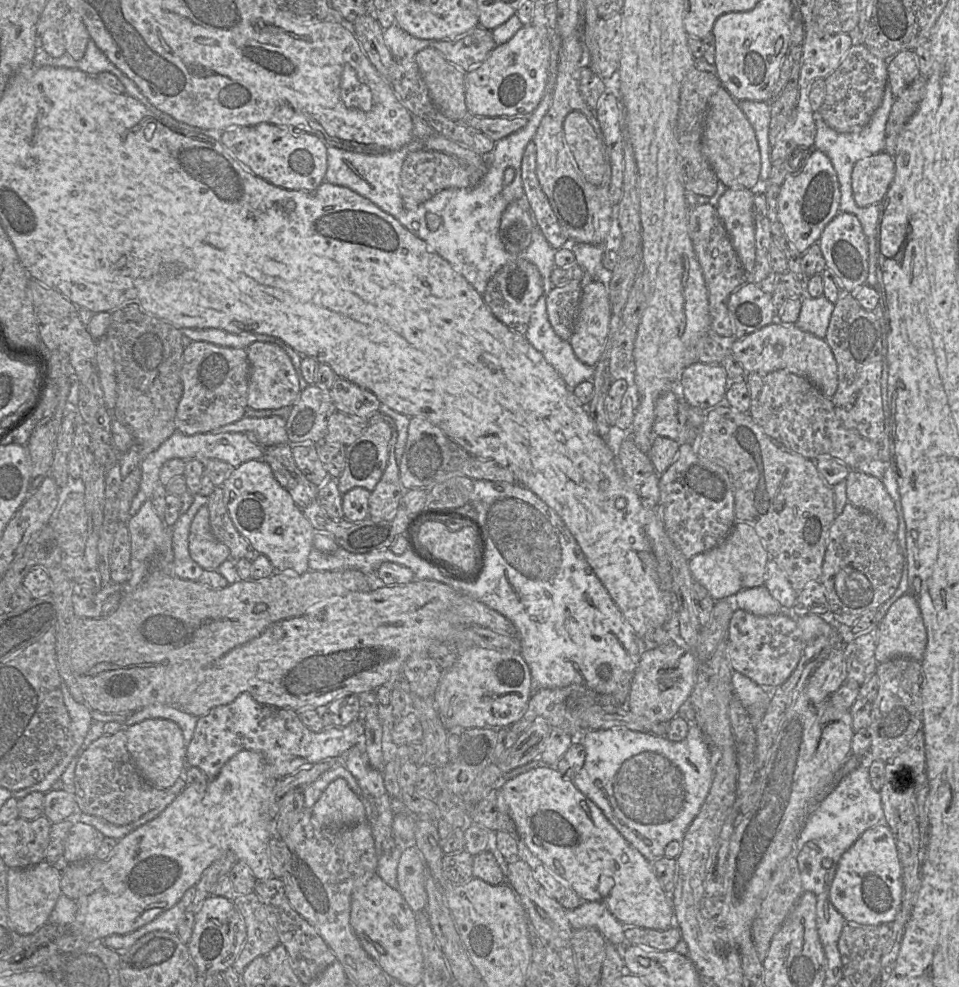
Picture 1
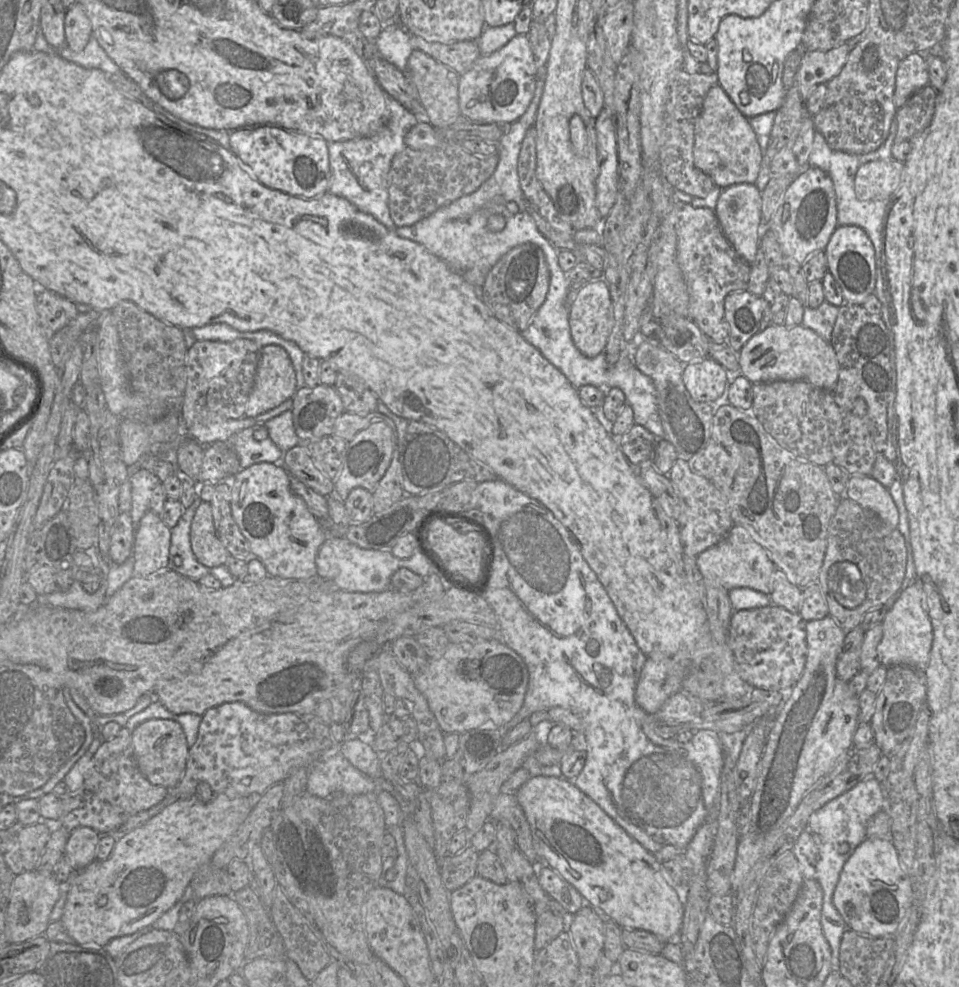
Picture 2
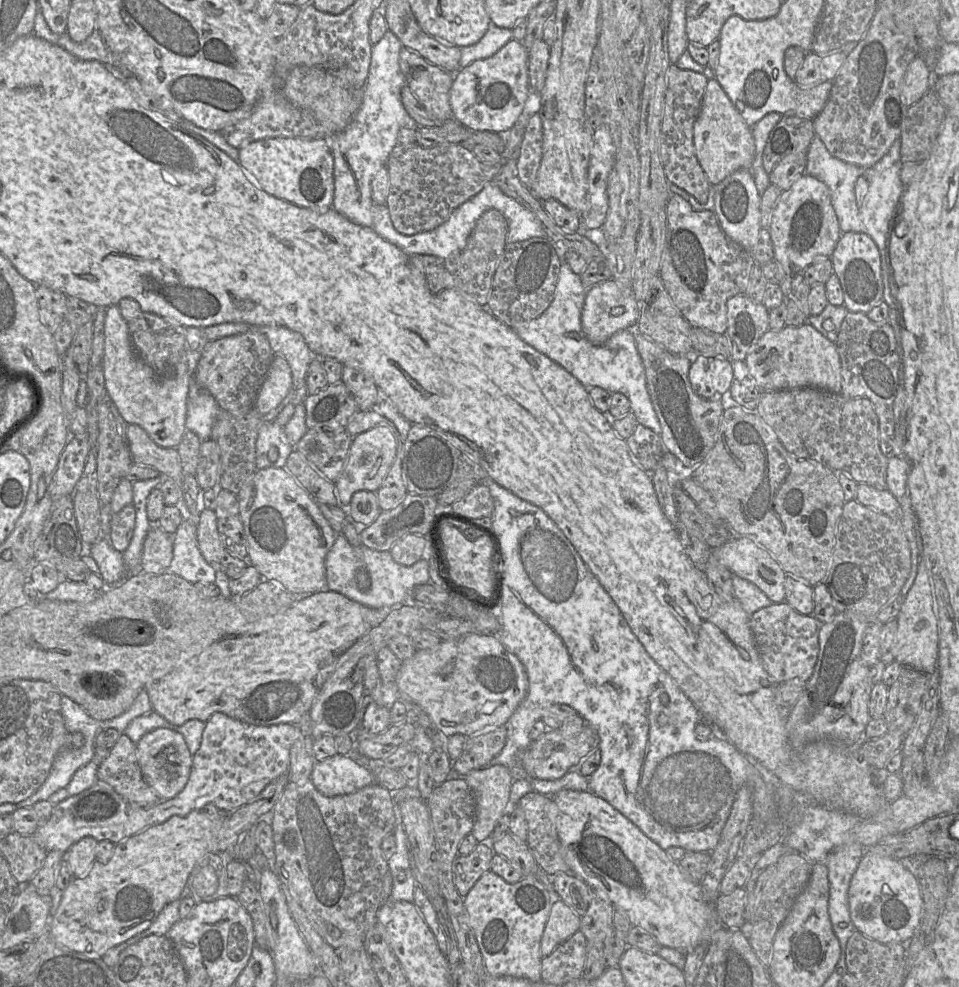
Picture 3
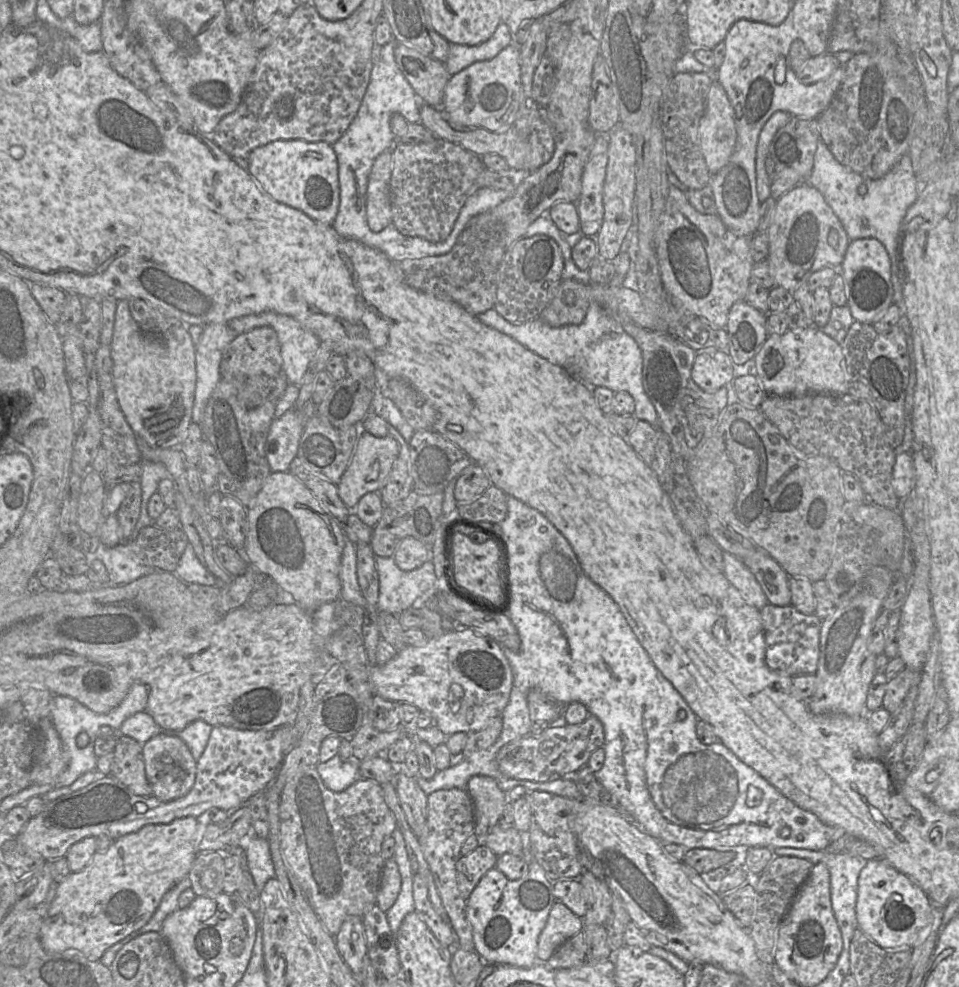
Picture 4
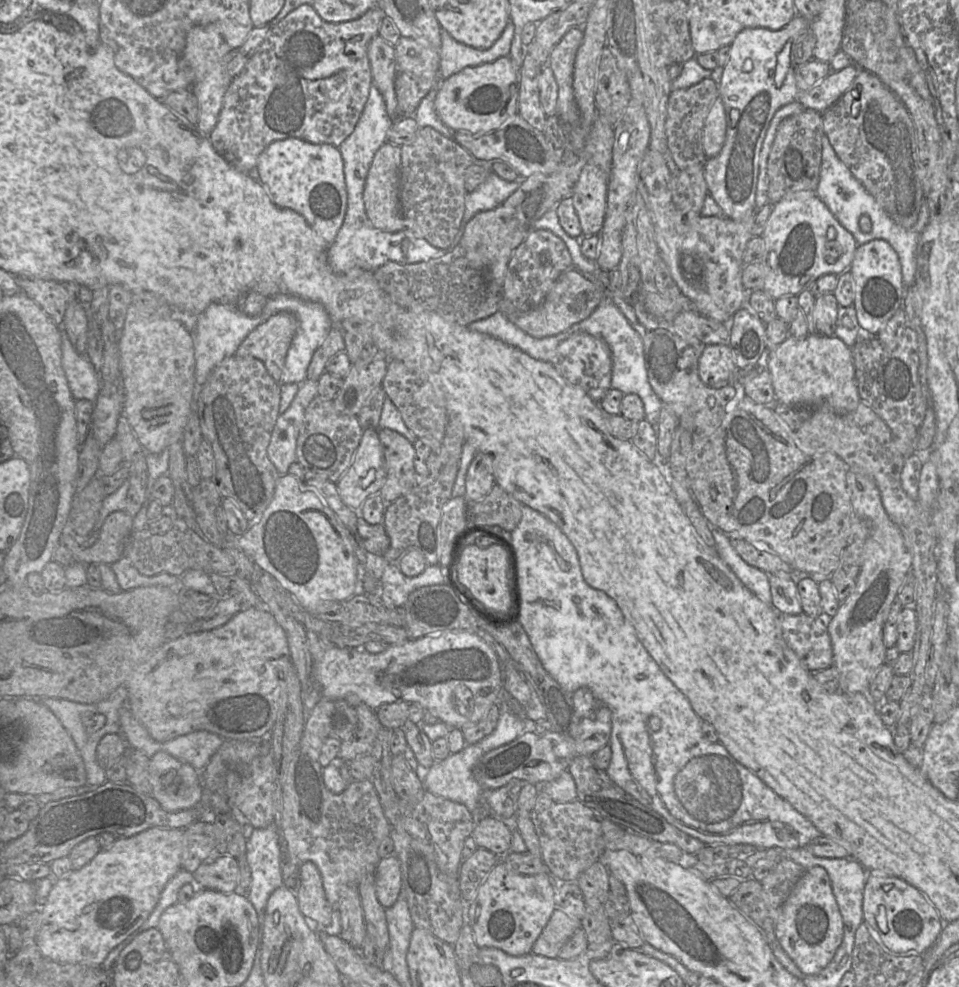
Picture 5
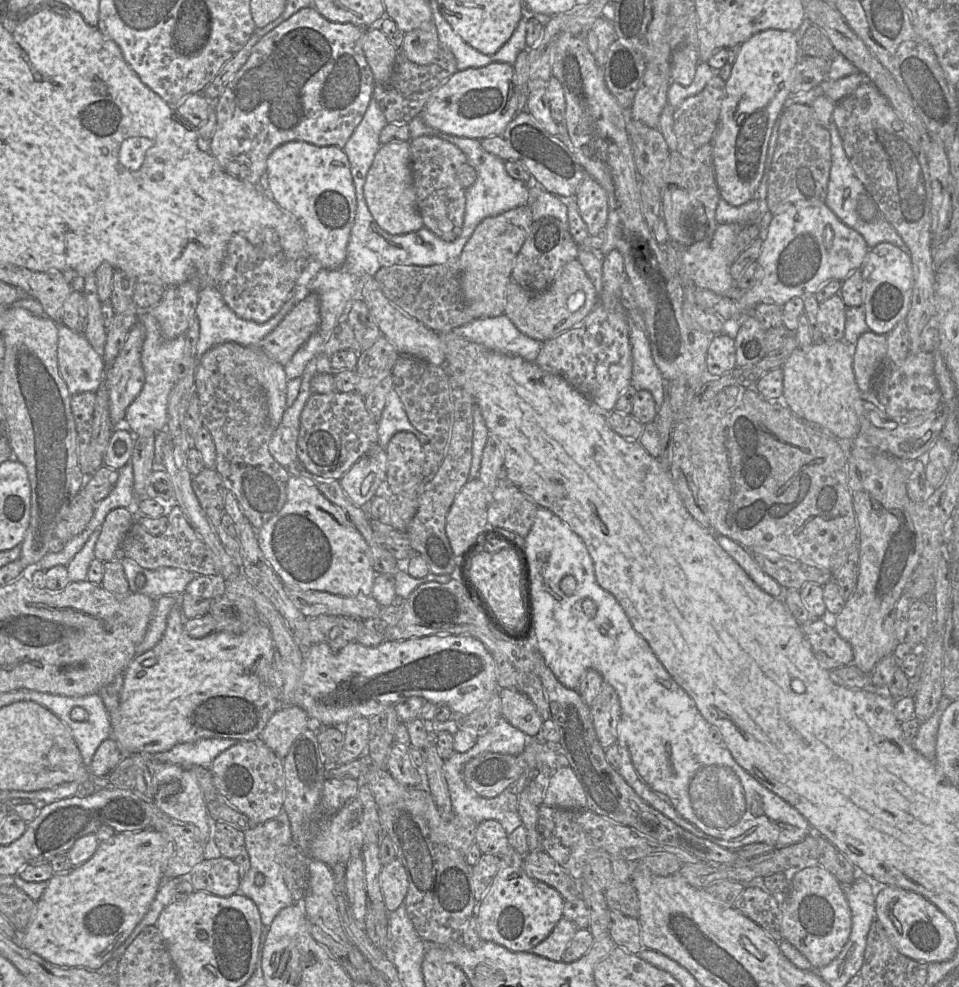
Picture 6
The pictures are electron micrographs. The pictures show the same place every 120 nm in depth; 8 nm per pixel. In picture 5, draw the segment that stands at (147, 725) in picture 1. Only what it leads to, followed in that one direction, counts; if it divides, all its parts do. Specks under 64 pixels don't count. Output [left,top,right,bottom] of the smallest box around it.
[149,751,202,812]

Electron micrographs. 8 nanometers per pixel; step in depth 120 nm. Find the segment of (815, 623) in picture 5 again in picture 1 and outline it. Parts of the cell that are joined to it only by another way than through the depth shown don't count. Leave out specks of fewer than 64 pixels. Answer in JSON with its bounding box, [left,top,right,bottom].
[726,609,806,690]

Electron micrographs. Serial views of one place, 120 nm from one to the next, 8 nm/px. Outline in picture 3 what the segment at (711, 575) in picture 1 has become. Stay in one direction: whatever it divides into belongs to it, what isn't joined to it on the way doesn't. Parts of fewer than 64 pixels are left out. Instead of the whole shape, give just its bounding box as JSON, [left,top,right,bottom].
[711,537,786,603]

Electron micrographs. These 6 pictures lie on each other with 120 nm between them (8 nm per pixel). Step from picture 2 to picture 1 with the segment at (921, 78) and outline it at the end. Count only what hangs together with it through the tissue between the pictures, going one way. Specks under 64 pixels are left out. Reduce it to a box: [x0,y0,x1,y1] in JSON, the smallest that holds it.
[887,50,919,96]

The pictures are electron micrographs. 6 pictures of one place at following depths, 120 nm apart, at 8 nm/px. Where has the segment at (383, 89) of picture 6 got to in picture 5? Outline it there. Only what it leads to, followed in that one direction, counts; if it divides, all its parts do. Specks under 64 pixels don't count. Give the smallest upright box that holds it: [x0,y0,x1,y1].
[394,70,439,117]

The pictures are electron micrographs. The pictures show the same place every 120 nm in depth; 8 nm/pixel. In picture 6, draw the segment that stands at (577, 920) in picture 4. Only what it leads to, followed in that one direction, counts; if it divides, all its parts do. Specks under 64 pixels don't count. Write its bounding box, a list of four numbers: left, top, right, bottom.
[531,917,577,961]

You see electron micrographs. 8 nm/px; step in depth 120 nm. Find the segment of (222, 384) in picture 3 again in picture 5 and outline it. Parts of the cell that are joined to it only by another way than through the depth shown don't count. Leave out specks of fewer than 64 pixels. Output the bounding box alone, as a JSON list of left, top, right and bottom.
[235,311,296,382]

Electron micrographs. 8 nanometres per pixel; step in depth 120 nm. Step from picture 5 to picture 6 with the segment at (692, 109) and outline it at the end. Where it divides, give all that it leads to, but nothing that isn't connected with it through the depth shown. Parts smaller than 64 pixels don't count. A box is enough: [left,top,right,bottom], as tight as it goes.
[673,76,726,157]

